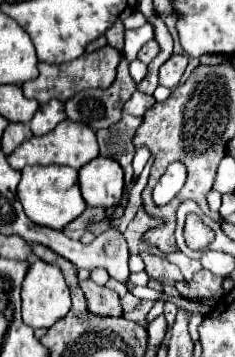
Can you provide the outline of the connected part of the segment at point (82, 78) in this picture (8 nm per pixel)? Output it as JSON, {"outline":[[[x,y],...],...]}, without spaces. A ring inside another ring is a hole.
{"outline":[[[105,46],[101,50],[95,50],[93,54],[83,54],[81,58],[75,58],[73,62],[63,62],[63,64],[39,62],[39,76],[35,80],[25,82],[21,88],[25,92],[25,98],[35,98],[39,104],[49,102],[51,98],[67,102],[73,94],[77,94],[77,90],[109,88],[111,82],[115,80],[119,60],[121,60],[121,54],[115,48]]]}

